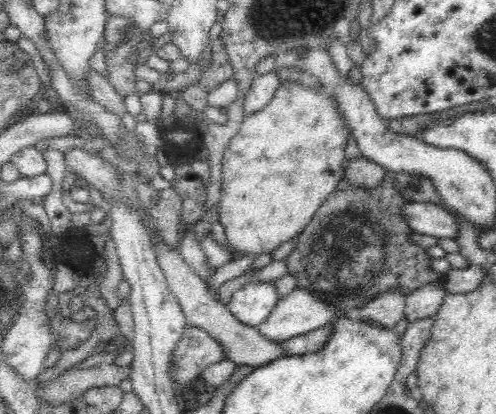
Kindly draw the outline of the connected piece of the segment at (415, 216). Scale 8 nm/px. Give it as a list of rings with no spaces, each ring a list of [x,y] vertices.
[[[407,202],[402,207],[402,217],[411,229],[423,235],[454,239],[458,232],[456,217],[450,213],[449,208],[445,209],[436,203]]]

